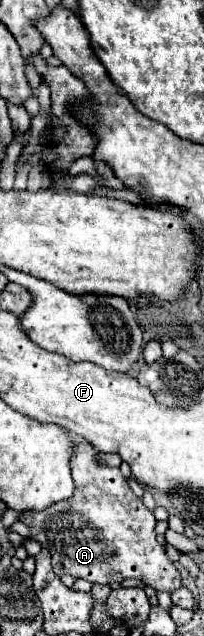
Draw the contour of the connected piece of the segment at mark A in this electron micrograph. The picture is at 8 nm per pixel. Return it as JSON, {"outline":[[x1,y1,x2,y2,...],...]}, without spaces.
{"outline":[[77,443,71,455,71,475,75,481,73,497,43,511,25,511,19,519,29,527,31,539,51,553,53,571,103,585,137,577,155,591,179,589,179,571,155,539,155,517,131,491,119,467,101,465,99,449,91,443]]}

